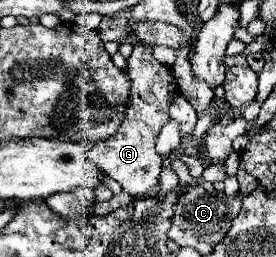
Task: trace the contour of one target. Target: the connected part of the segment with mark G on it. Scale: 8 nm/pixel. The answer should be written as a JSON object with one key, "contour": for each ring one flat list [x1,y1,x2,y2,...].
{"contour":[[146,44,134,46,128,58,126,74,132,86,130,86,130,100,126,106,124,120,112,138,92,146,92,150,88,152,88,158,92,166,98,166,98,170,114,178,126,192,130,192,132,196,142,196,146,190,158,184,158,178,162,172,162,156,156,154,154,144,160,130,170,120,168,106,170,106,170,98,178,94,178,84,172,68,158,62,152,56,152,48]]}

